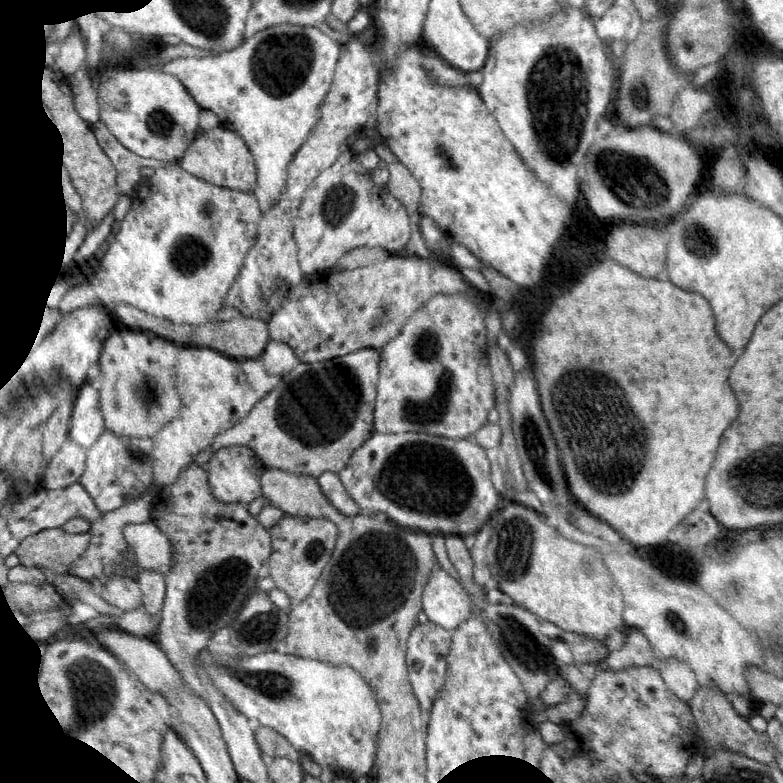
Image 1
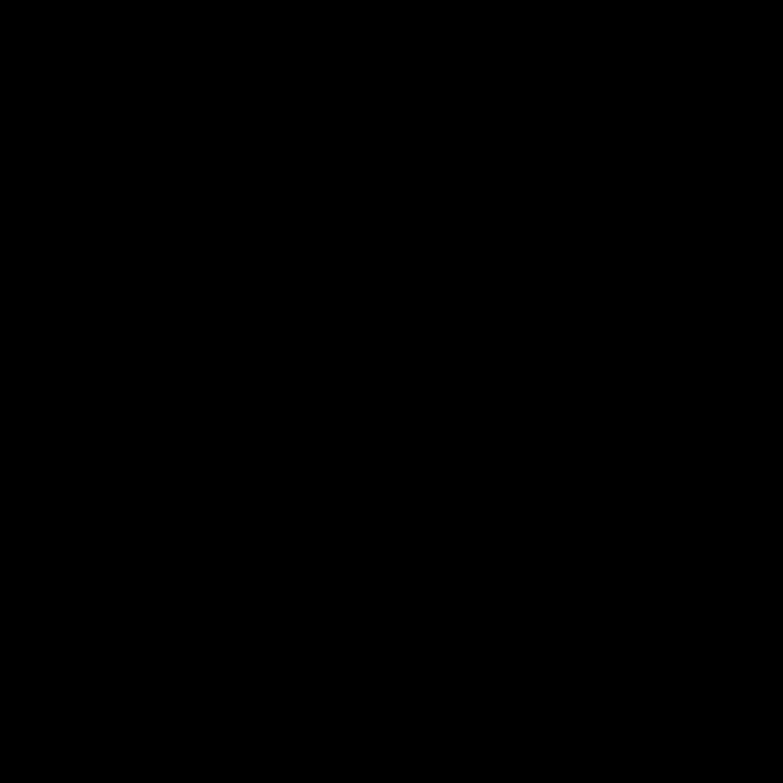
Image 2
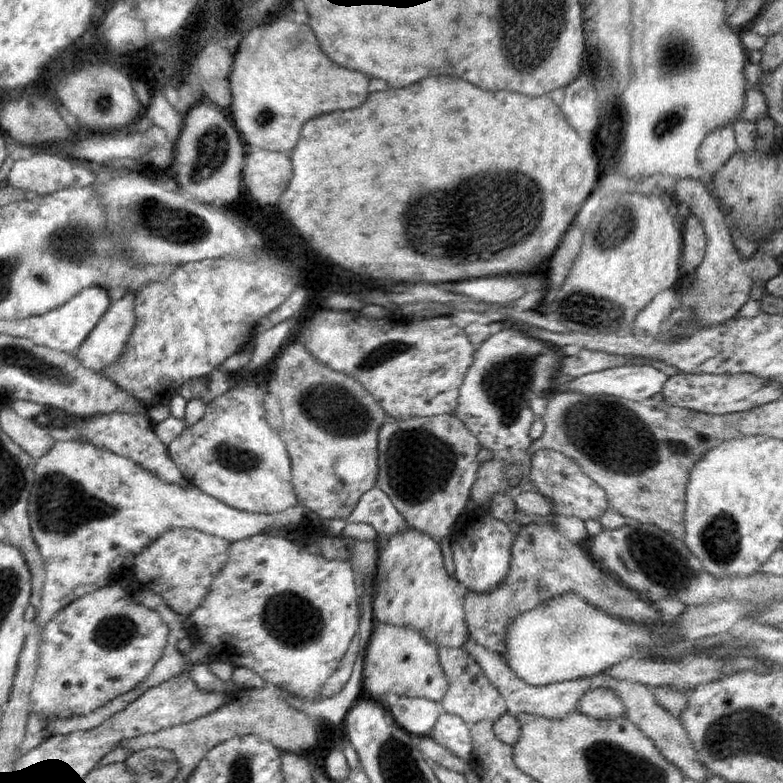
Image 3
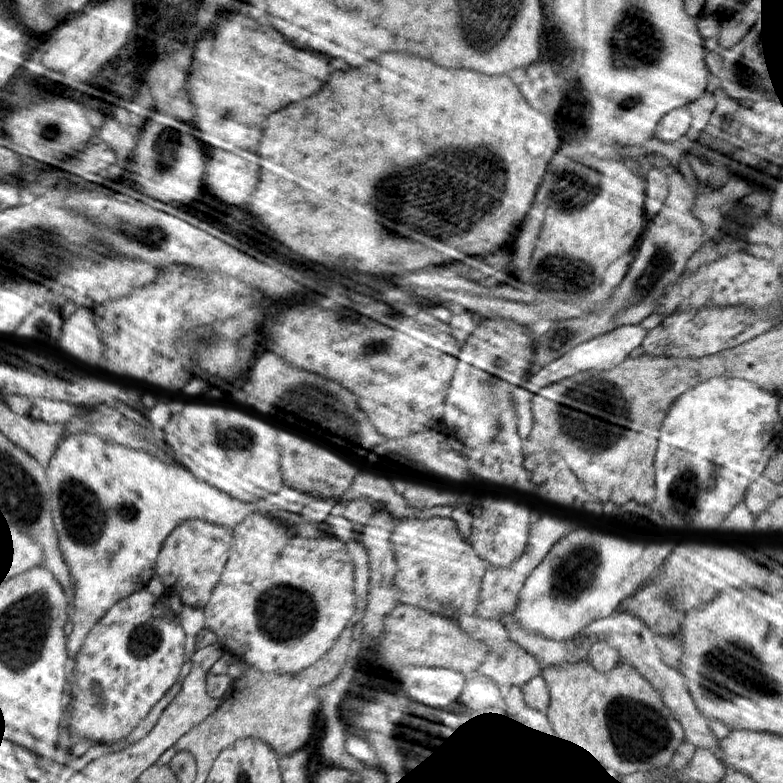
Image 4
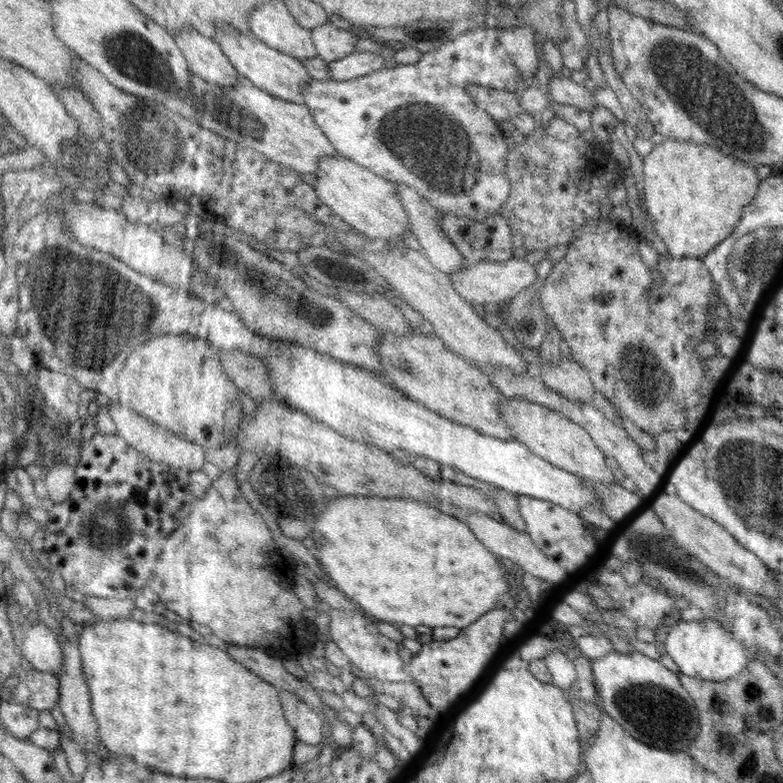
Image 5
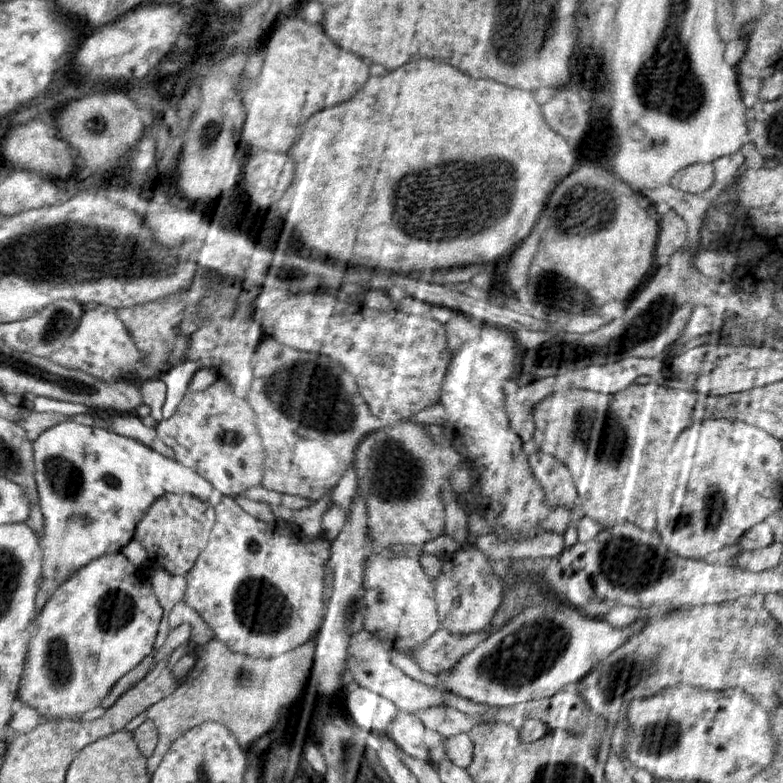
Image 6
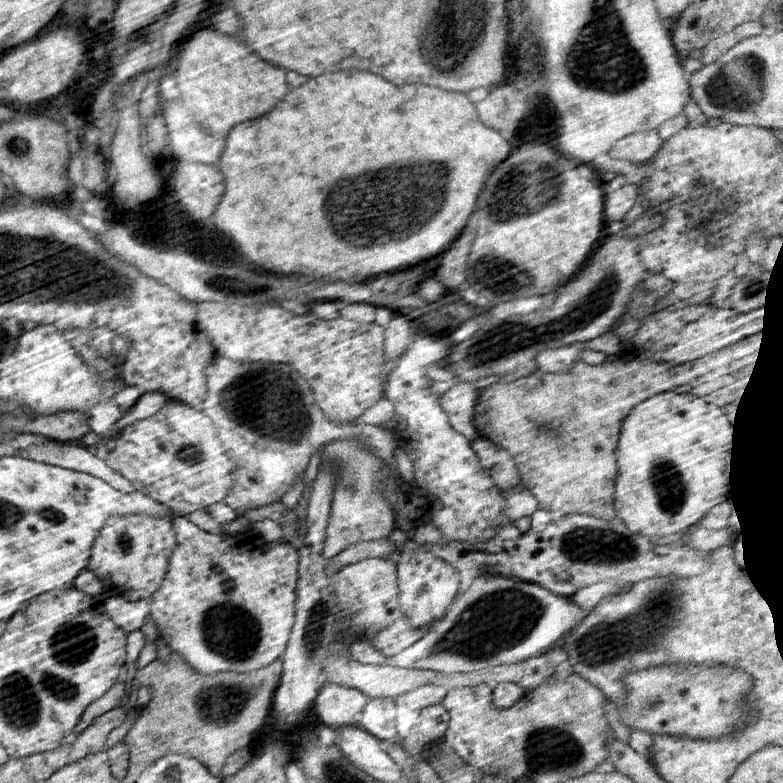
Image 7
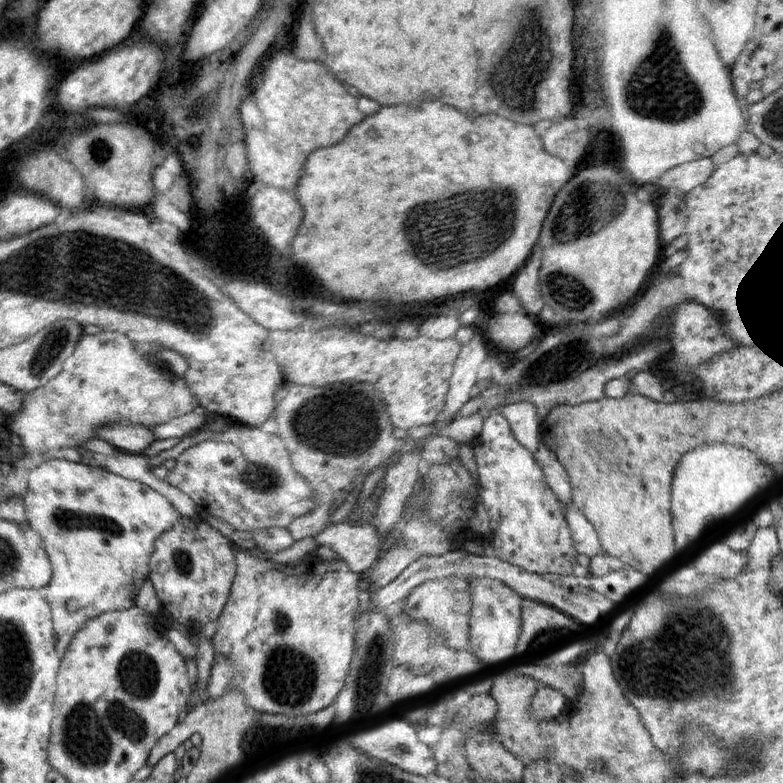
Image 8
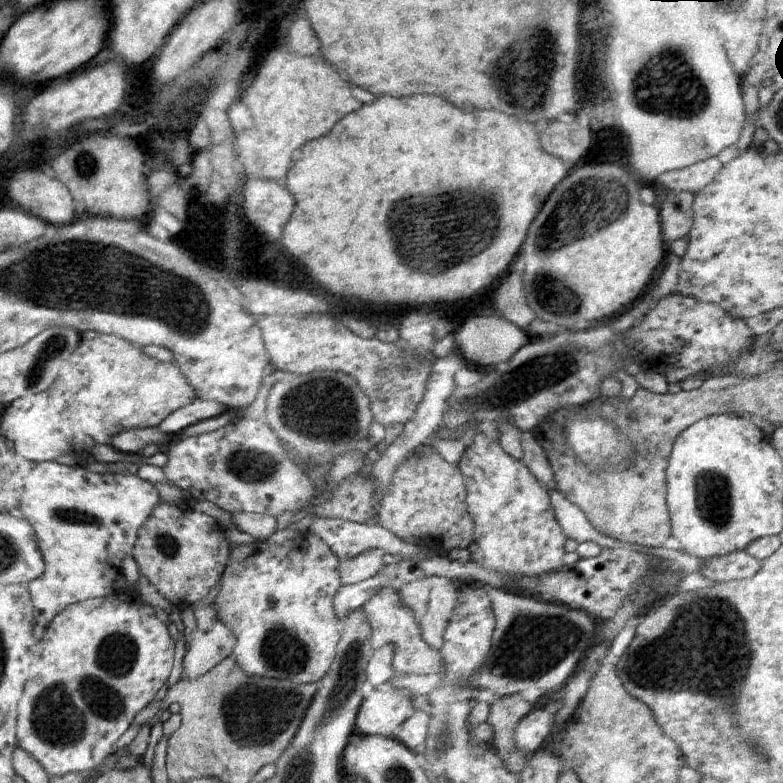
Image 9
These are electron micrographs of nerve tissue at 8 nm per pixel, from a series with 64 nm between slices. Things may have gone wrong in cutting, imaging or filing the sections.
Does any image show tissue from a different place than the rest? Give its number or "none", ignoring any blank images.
5

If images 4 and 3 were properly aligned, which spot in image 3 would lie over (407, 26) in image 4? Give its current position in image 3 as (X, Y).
(452, 53)

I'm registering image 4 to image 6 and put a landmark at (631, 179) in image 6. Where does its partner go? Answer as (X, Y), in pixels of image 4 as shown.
(611, 142)

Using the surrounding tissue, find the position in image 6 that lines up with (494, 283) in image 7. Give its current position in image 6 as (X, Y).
(552, 299)

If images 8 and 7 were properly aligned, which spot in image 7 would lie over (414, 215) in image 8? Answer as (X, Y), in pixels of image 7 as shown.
(336, 191)

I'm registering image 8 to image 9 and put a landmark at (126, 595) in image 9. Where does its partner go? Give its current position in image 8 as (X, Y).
(140, 610)

